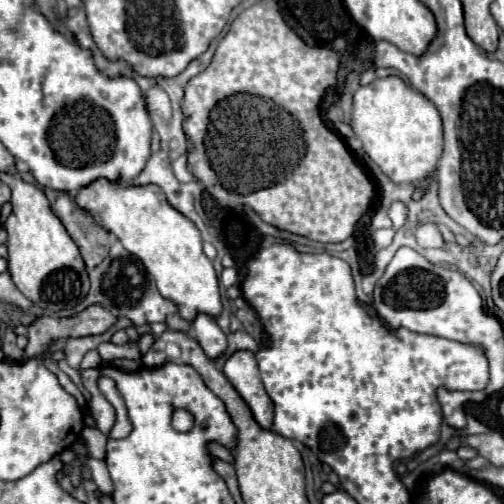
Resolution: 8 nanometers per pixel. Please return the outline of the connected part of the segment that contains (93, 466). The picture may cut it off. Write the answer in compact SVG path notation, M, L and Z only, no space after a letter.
M90 457L90 459L86 461L86 465L90 467L92 479L94 479L94 483L98 485L98 489L100 489L104 495L112 497L112 481L110 481L110 477L108 477L106 463L104 463L104 461L100 461L100 459L94 459L94 457Z

